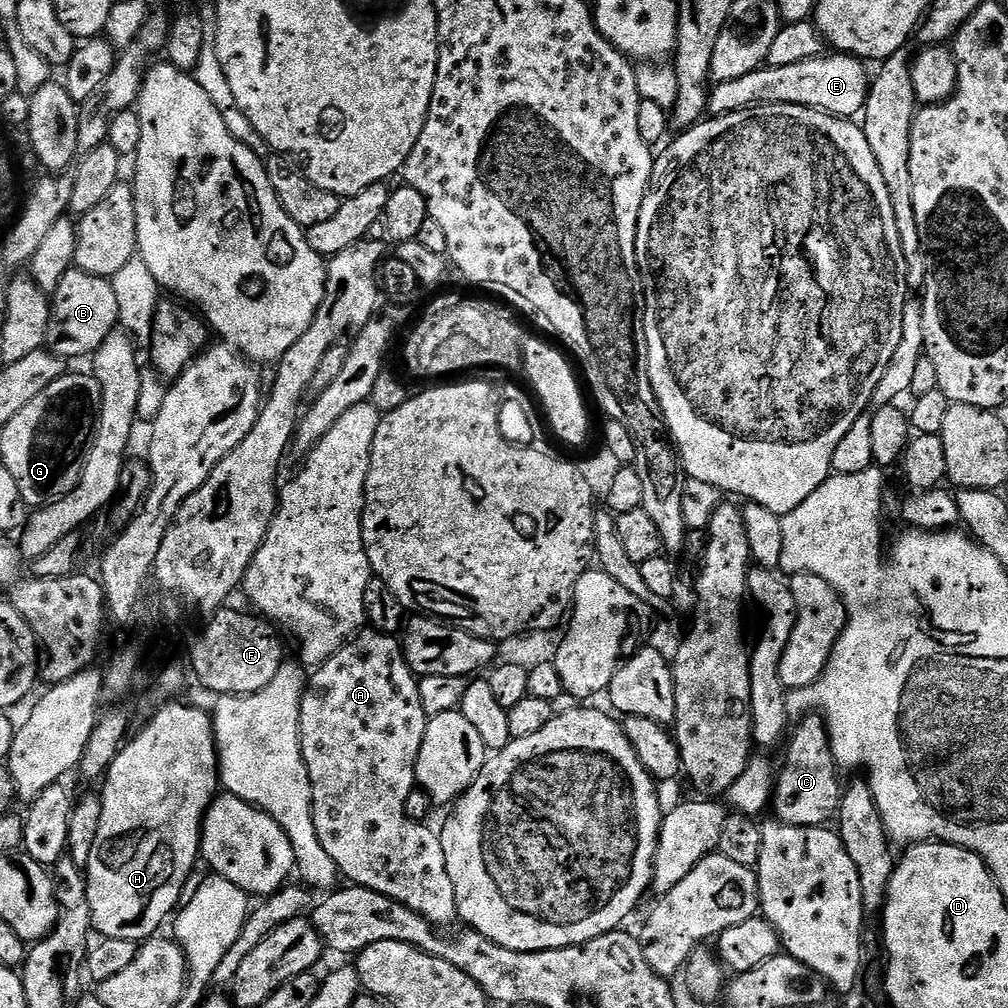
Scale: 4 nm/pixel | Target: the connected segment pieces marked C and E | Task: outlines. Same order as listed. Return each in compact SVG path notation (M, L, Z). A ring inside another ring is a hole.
M809 714L797 724L800 725L791 729L787 741L788 753L784 756L784 765L781 768L779 765L770 803L776 811L773 812L775 819L781 824L789 824L792 828L818 828L827 825L839 810L842 780L840 784L836 777L836 759L832 756L828 727L824 724L823 716Z
M831 54L823 58L794 62L794 66L761 66L734 81L715 85L708 93L707 115L725 116L762 104L793 104L818 108L830 116L852 118L864 111L866 95L865 65L855 56ZM864 67L864 68L863 68Z

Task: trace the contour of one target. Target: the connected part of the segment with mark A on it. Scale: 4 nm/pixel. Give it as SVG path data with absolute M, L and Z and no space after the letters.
M364 630L355 638L340 648L329 660L321 664L311 673L307 681L304 697L300 703L300 749L302 758L306 762L306 770L310 774L310 790L312 791L312 813L314 814L314 830L318 834L318 842L322 842L322 850L330 854L336 863L336 871L345 881L361 888L369 888L394 902L409 908L428 921L433 926L440 924L457 923L456 895L454 894L454 882L450 882L450 874L446 870L446 854L442 854L442 842L439 835L428 836L428 828L408 817L404 807L412 796L412 788L417 787L416 763L418 762L418 750L422 750L422 738L426 738L426 726L430 717L426 710L422 710L422 698L420 697L420 680L411 666L404 660L402 644L395 635Z

